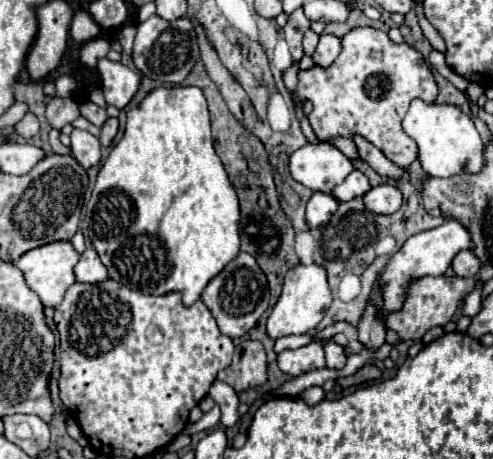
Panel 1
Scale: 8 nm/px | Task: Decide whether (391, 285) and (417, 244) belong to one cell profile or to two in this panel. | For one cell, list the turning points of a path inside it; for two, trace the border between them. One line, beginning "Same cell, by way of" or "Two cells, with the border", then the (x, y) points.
Same cell, by way of (396, 273)

